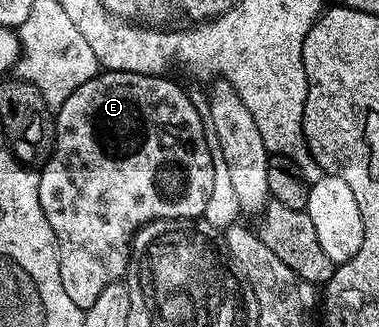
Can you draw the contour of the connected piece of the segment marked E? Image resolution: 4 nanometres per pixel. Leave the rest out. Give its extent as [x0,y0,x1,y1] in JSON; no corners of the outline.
[38,71,213,311]

